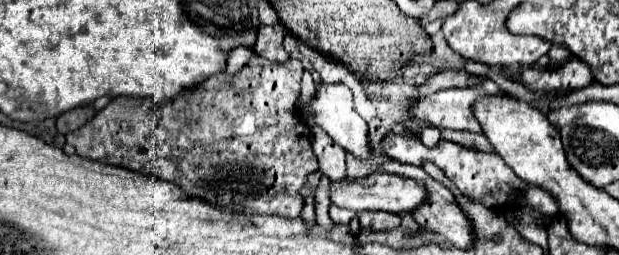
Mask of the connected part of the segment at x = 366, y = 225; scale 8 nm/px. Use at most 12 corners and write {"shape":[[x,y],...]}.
{"shape":[[383,211],[359,215],[367,231],[393,231],[399,227],[399,215]]}

